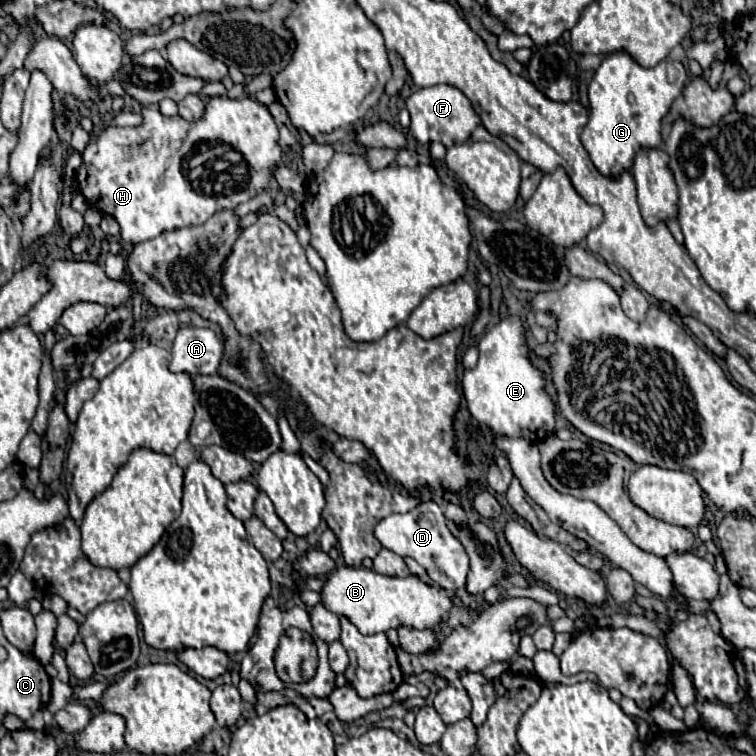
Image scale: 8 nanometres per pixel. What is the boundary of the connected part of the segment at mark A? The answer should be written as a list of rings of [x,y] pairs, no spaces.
[[[182,326],[172,346],[172,372],[216,374],[222,360],[222,342],[210,328]]]

